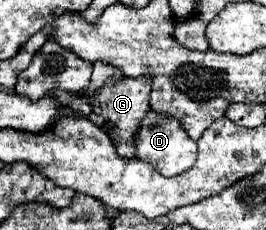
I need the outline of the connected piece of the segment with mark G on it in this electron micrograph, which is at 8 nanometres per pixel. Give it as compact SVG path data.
M125 78L121 84L107 84L101 88L101 96L97 96L97 104L93 106L93 112L99 114L107 124L111 124L111 130L107 132L117 156L123 156L127 160L137 156L135 150L135 138L141 128L141 120L145 118L145 112L149 112L149 92L151 92L151 82L149 78Z

